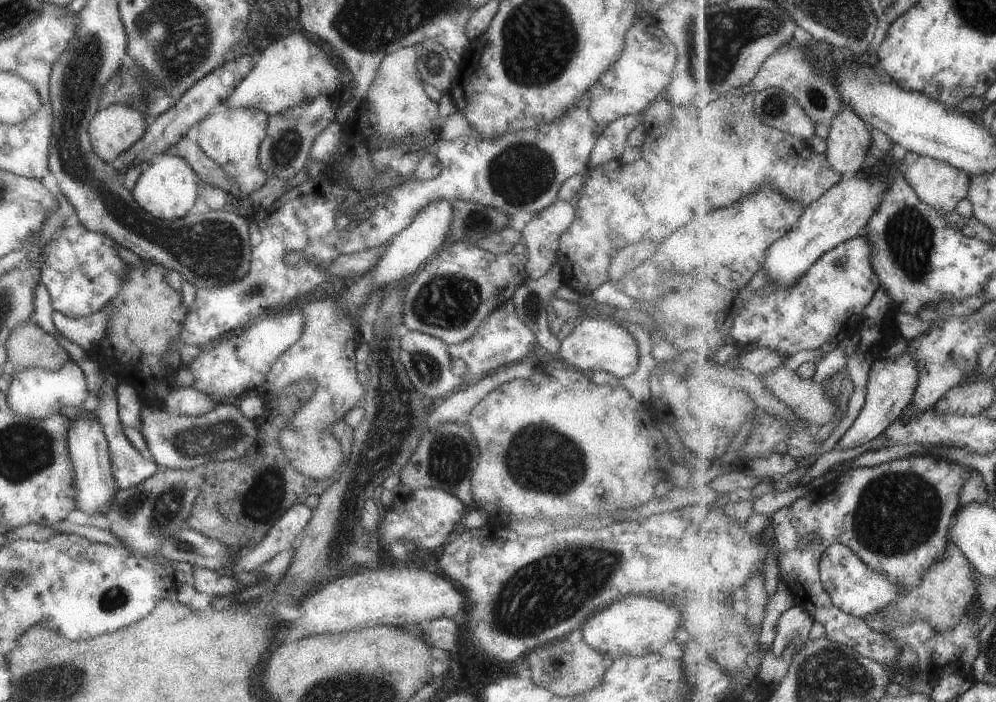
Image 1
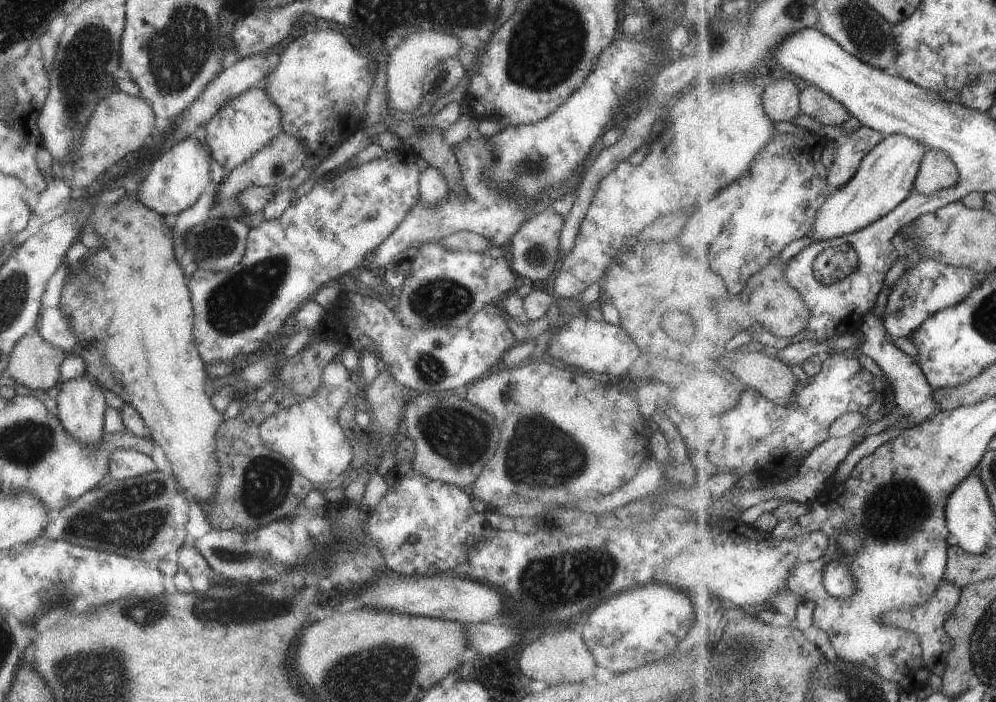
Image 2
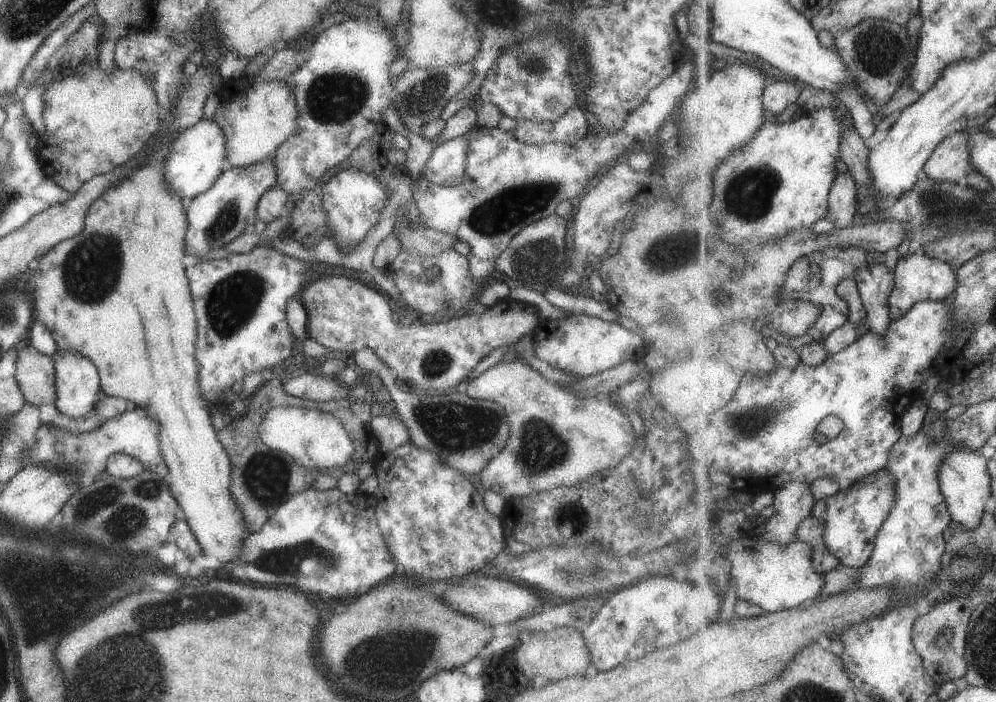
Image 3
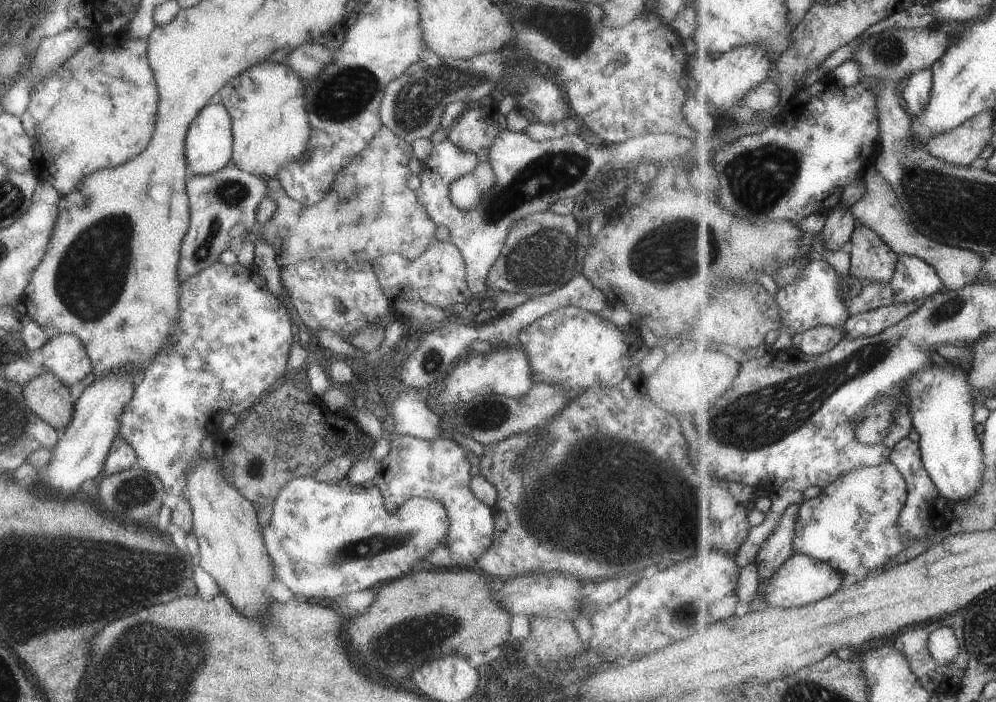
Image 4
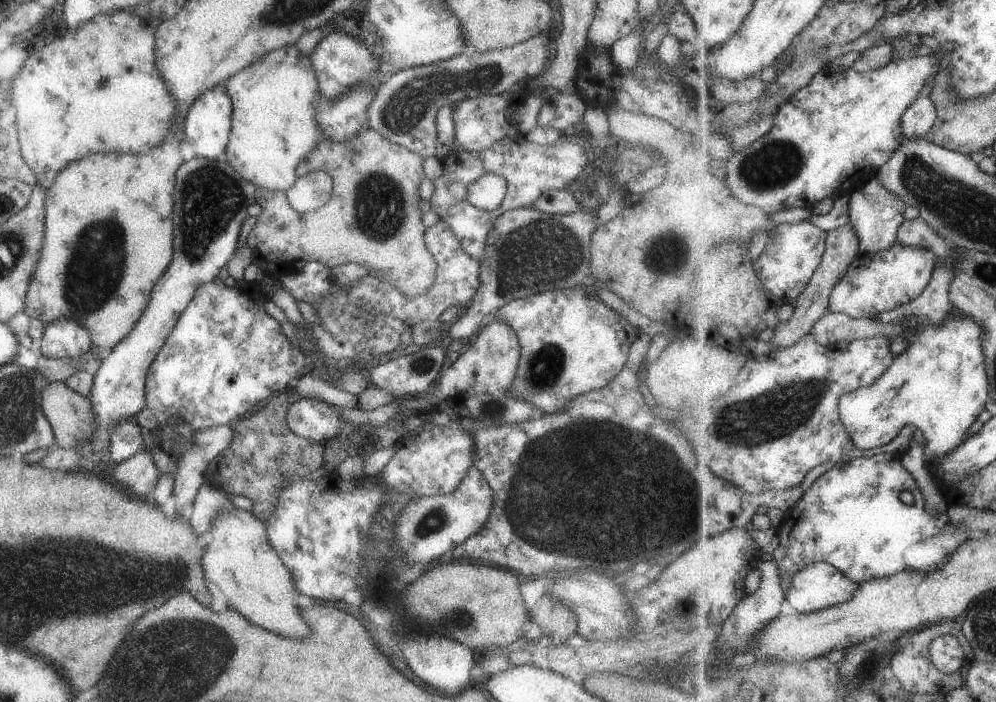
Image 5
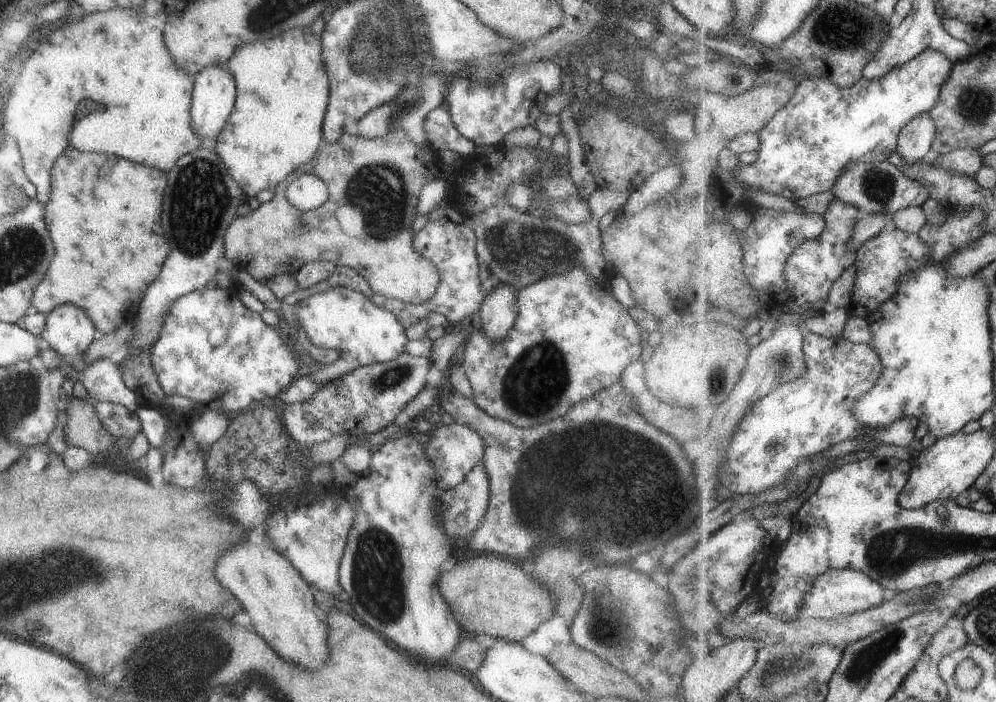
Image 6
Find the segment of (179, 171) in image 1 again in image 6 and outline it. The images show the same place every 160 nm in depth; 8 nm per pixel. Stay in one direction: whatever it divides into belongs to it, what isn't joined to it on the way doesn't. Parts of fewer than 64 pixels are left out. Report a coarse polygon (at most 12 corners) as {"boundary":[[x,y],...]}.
{"boundary":[[225,67],[194,74],[190,125],[216,140],[234,105],[236,86]]}

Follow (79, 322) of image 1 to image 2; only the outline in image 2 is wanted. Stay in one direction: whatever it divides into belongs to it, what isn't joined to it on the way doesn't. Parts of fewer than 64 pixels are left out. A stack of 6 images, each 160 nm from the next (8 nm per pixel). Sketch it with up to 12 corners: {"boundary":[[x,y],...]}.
{"boundary":[[57,307],[42,312],[37,334],[63,352],[77,342]]}

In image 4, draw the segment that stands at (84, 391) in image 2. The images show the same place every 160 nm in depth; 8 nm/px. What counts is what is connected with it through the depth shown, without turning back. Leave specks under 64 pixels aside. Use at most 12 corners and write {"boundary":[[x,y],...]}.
{"boundary":[[57,333],[42,365],[68,390],[90,370],[81,341]]}

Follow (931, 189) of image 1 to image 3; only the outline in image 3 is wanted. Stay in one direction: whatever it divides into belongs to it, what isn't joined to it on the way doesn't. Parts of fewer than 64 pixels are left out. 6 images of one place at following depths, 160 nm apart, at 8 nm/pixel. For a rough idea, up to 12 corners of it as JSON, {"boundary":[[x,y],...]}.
{"boundary":[[965,131],[947,137],[924,166],[963,186],[972,170]]}

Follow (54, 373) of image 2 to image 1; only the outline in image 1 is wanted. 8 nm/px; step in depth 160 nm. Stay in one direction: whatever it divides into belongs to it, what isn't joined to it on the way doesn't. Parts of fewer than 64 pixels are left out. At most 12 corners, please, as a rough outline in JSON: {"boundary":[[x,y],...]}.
{"boundary":[[30,319],[6,340],[12,373],[59,370],[69,355]]}

